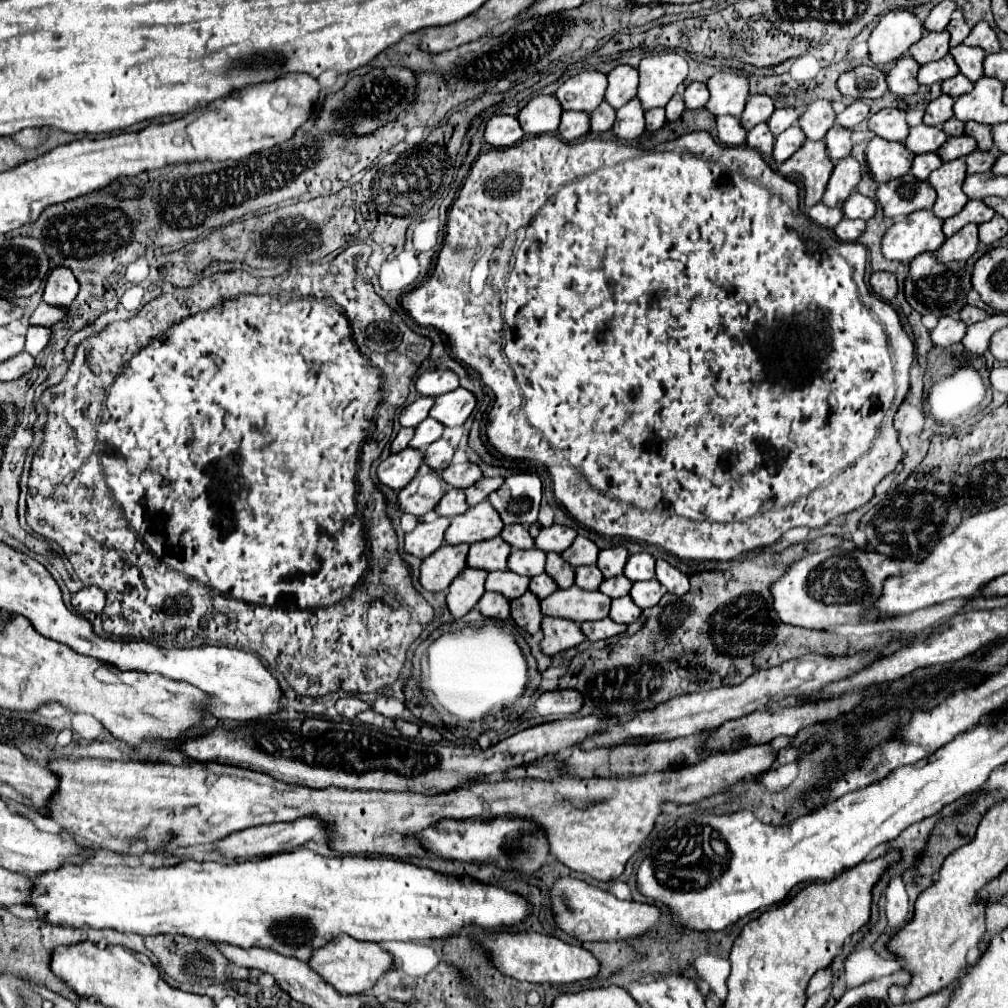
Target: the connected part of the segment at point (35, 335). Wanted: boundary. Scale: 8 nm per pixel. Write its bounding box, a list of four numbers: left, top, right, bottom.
[25,325,51,357]

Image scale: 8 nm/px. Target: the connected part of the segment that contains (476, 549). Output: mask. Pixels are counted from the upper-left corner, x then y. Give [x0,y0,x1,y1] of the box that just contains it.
[467,537,511,571]

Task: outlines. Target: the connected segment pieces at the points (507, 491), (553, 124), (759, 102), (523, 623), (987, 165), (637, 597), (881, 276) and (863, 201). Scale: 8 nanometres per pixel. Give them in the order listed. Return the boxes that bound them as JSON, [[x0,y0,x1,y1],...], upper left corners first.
[[489,473,543,525],[517,95,563,135],[741,93,775,129],[511,591,543,635],[965,151,997,175],[629,579,663,609],[869,271,897,301],[843,193,877,219]]

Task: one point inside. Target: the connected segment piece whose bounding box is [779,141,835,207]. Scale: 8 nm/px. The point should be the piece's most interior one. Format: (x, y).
(810, 164)

